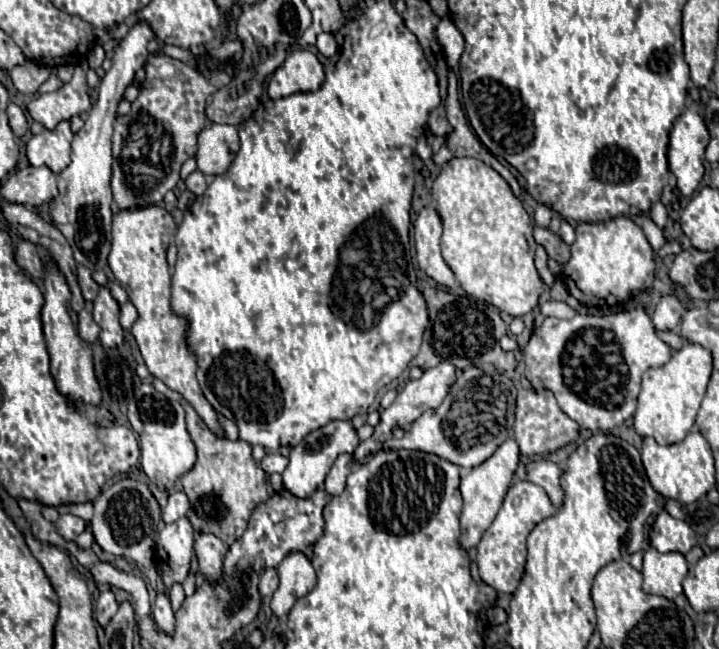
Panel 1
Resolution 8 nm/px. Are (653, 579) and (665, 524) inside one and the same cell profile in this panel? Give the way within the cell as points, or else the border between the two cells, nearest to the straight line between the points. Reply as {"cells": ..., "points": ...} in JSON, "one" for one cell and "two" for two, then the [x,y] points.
{"cells":"two","points":[[648,546],[656,548],[656,550],[658,550],[658,552],[661,553],[679,552],[680,554],[685,555]]}

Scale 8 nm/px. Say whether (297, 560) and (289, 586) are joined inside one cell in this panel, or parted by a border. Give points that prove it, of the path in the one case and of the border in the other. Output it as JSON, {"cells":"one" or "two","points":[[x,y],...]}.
{"cells":"one","points":[[289,572]]}

